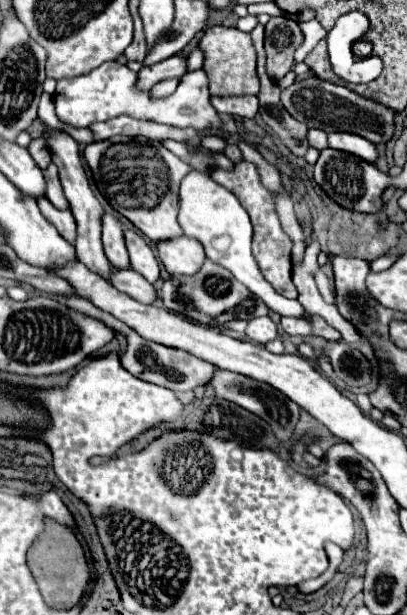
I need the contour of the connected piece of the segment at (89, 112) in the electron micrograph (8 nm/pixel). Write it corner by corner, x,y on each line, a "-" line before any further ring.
106,61
102,67
90,71
88,75
60,79
54,93
56,113
62,121
72,123
74,127
88,127
94,121
106,121
112,117
128,115
134,119
156,121
178,129
192,127
198,133
206,133
208,129
222,129
222,119
210,103
208,77
204,67
196,71
188,71
182,77
176,93
164,99
154,99
150,91
140,91
136,87
136,81
138,81
138,73
130,71
126,65
120,65
118,61

